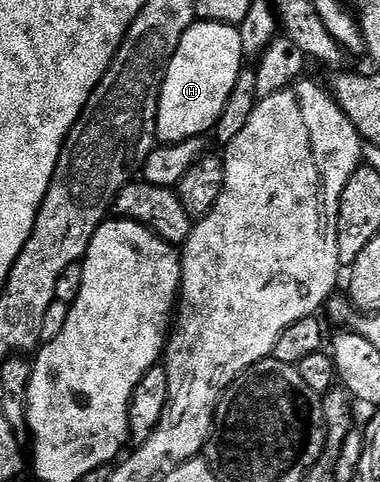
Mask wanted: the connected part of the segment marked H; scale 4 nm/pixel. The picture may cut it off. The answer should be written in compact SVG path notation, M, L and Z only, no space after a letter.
M200 20L192 24L186 34L182 34L182 42L174 54L168 67L168 73L160 95L160 109L156 119L157 137L165 144L182 142L195 136L204 136L215 129L222 118L222 110L226 110L226 102L238 82L240 73L245 71L244 40L240 36L239 27L231 24L220 24L216 20Z

